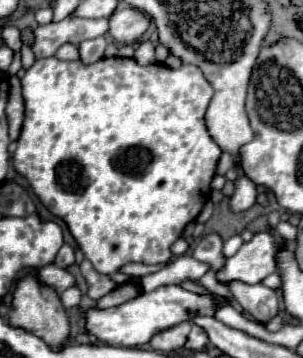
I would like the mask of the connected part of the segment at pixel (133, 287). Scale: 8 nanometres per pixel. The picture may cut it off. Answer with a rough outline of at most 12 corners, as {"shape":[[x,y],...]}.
{"shape":[[126,282],[98,300],[98,308],[112,308],[142,292],[138,282]]}

